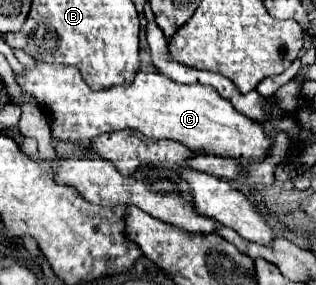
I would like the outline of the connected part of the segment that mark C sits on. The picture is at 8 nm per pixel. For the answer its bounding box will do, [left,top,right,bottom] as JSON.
[16,62,270,162]

